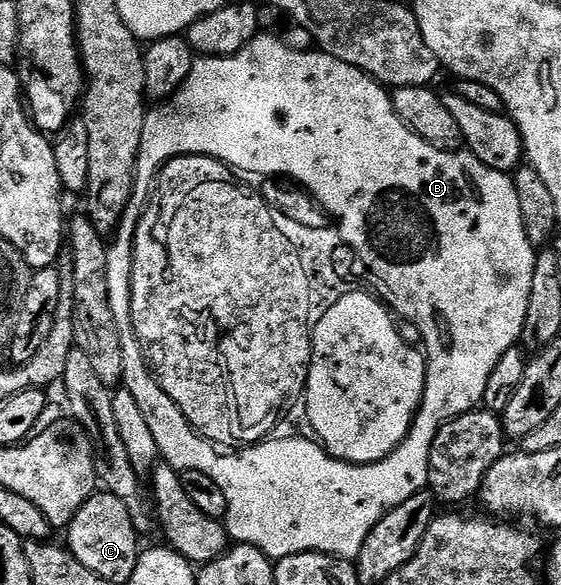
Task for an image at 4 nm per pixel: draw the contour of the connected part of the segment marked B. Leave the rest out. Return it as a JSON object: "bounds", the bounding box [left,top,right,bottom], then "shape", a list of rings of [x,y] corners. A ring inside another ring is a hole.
{"bounds":[107,34,538,562],"shape":[[[258,34],[250,44],[243,46],[243,50],[239,50],[234,56],[207,56],[194,59],[191,70],[185,76],[185,81],[178,86],[177,91],[168,100],[158,103],[146,111],[141,131],[141,145],[137,155],[137,175],[133,177],[133,197],[129,199],[129,204],[122,212],[120,220],[117,221],[117,226],[113,229],[111,239],[107,244],[107,298],[111,302],[111,314],[115,314],[115,326],[119,330],[119,342],[123,346],[121,384],[131,394],[131,398],[135,398],[139,411],[143,414],[143,419],[146,420],[147,426],[151,426],[151,434],[155,438],[155,446],[160,459],[171,465],[176,472],[199,470],[203,474],[215,478],[215,486],[219,486],[219,490],[223,490],[223,498],[227,498],[227,510],[223,517],[223,523],[230,539],[238,544],[255,546],[263,555],[268,556],[274,562],[304,552],[321,552],[325,556],[336,556],[339,560],[356,561],[359,550],[363,550],[363,542],[367,538],[367,534],[371,534],[371,530],[375,530],[378,522],[391,510],[395,510],[395,506],[399,506],[399,502],[407,502],[407,498],[428,489],[431,442],[435,442],[435,434],[439,434],[439,430],[448,420],[454,420],[455,417],[464,412],[474,411],[484,401],[487,378],[491,378],[491,370],[495,370],[499,358],[503,358],[503,354],[507,354],[507,350],[520,341],[523,318],[527,318],[527,302],[531,298],[531,277],[535,275],[538,249],[534,248],[532,242],[527,238],[527,230],[523,230],[523,214],[519,211],[519,198],[515,195],[512,175],[499,170],[491,170],[491,166],[483,166],[483,162],[479,162],[479,158],[475,158],[473,153],[468,150],[453,151],[457,150],[446,150],[444,147],[429,143],[421,136],[416,136],[399,118],[399,114],[395,114],[392,95],[363,70],[359,70],[347,62],[339,62],[339,58],[329,56],[320,50],[296,52],[286,48],[285,43],[276,35]],[[199,152],[218,152],[219,160],[233,160],[241,168],[253,167],[278,174],[291,174],[297,180],[298,185],[308,185],[311,194],[321,196],[322,205],[329,204],[333,207],[334,214],[341,216],[341,229],[344,237],[349,242],[355,242],[360,256],[365,256],[365,261],[380,274],[381,280],[391,282],[395,286],[397,304],[401,304],[401,311],[407,313],[408,316],[413,316],[413,321],[417,327],[417,336],[419,340],[422,340],[420,343],[423,345],[425,353],[425,393],[421,399],[421,407],[417,410],[417,416],[413,419],[413,425],[409,428],[409,433],[387,458],[374,464],[349,464],[346,460],[336,460],[334,456],[330,456],[313,438],[306,443],[302,443],[300,438],[283,438],[282,440],[265,438],[260,442],[253,443],[251,443],[250,438],[239,438],[234,441],[218,440],[214,444],[213,441],[205,439],[189,425],[183,410],[179,410],[179,406],[171,400],[156,380],[132,326],[133,242],[137,224],[145,205],[149,202],[151,189],[154,187],[158,172],[169,160],[173,160],[177,156],[197,155]]]}

